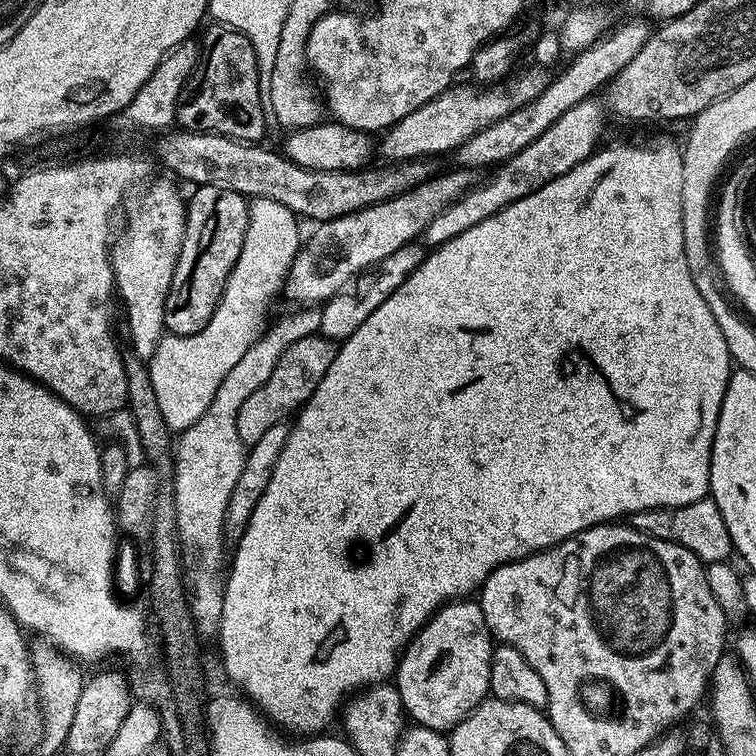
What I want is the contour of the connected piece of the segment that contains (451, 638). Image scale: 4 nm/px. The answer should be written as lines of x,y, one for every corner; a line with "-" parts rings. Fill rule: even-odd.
461,598
446,603
438,609
435,614
424,625
421,626
420,631
412,637
407,648
400,653
400,663
396,665
394,673
394,683
398,694
402,698
402,706
405,713
409,717
412,716
417,725
421,728
433,728
435,732
447,733
449,730
456,727
458,722
465,720
468,715
475,710
475,708
484,701
490,692
490,662
492,661
492,649
494,647
494,637
492,631
486,626
486,618
482,614
479,603
472,598

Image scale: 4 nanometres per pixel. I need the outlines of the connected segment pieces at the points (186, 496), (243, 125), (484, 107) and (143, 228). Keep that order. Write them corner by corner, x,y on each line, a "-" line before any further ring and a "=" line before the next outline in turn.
306,306
301,310
294,311
296,312
278,321
272,329
269,327
260,339
254,342
254,346
250,346
250,350
246,350
246,354
242,354
241,360
231,368
230,374
226,374
226,378
222,378
222,386
218,386
218,391
214,393
214,402
210,402
206,414
202,414
202,418
198,418
198,422
194,422
194,426
179,433
177,440
180,441
177,444
175,441
174,444
174,456
176,452
176,484
174,483
176,530
179,539
183,543
185,540
186,543
193,544
197,554
200,555
200,581
196,584
196,601
191,601
190,611
197,621
204,620
204,632
208,636
215,637
220,631
222,622
222,602
224,601
226,579
224,519
226,518
226,506
230,502
230,494
238,482
238,474
242,474
246,455
246,445
242,442
242,438
238,438
238,410
242,410
242,402
246,402
246,398
250,398
250,394
254,394
254,390
258,390
258,386
264,385
266,378
270,378
270,374
274,374
274,366
278,366
278,358
282,358
282,354
286,354
286,350
294,342
298,342
298,338
314,336
320,331
322,314
319,307
=
212,22
209,25
208,29
203,29
204,37
198,40
200,60
194,76
200,79
200,84
193,83
176,107
176,124
189,132
213,132
216,136
245,142
263,141
266,104
262,99
262,81
256,68
254,46
227,24
=
535,71
526,73
509,92
504,89
504,86
476,90
480,92
474,92
470,88
459,88
459,86
447,88
441,96
435,96
430,102
418,106
418,110
406,114
406,118
402,118
387,129
379,137
378,152
380,150
386,158
385,161
388,162
419,160
429,158
428,156
440,156
443,152
455,153
456,147
466,142
466,138
498,122
498,118
506,118
506,114
510,114
515,108
536,100
538,94
542,94
550,76
547,71
=
160,180
157,184
152,184
148,188
148,193
144,196
144,205
140,208
140,213
132,220
132,225
128,228
128,233
125,234
124,238
115,245
112,253
112,269
116,274
116,292
124,299
124,312
128,315
128,336
132,339
130,344
131,351
135,352
141,360
148,362
151,361
154,350
158,350
158,342
166,334
164,327
164,311
166,310
166,298
170,294
170,282
174,278
174,270
176,269
176,263
180,257
180,247
184,241
184,217
186,215
186,200
185,197
180,197
180,192
171,184
168,180

